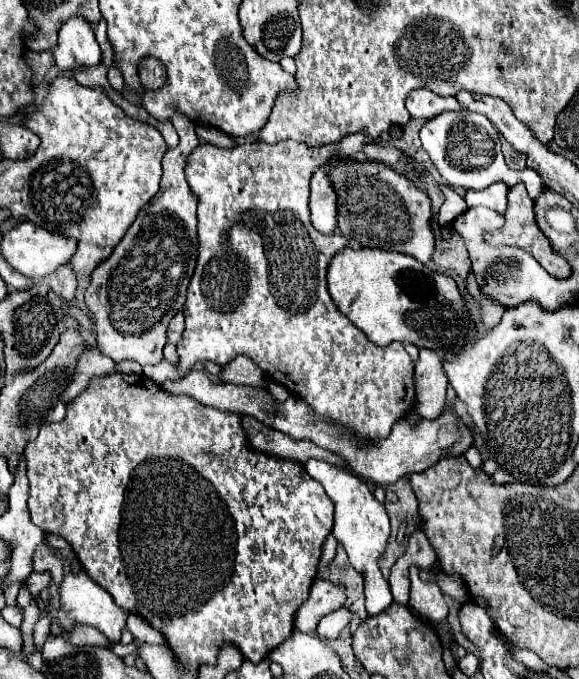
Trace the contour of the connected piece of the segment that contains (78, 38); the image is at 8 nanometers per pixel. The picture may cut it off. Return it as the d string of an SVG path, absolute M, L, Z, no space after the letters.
M83 16L69 18L59 30L59 44L51 50L55 64L69 72L73 66L101 64L101 48L95 40L91 22Z

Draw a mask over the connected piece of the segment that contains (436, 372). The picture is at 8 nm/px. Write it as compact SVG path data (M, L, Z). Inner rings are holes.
M421 350L415 364L415 408L423 418L437 418L445 406L447 376L443 372L443 356L433 350Z

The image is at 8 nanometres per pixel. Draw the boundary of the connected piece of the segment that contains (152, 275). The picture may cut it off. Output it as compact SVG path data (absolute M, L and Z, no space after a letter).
M118 94L108 97L129 117L159 128L171 150L167 150L163 156L163 178L159 192L139 210L135 222L115 246L113 254L93 270L91 284L85 290L85 304L95 320L97 346L105 356L113 358L115 362L127 358L137 360L141 366L159 364L167 342L167 324L177 310L183 308L185 292L197 264L197 198L189 190L183 168L191 150L195 144L199 144L199 138L195 134L195 124L191 124L191 120L185 116L171 116L171 124L170 121L159 121L148 115L142 106L129 105Z

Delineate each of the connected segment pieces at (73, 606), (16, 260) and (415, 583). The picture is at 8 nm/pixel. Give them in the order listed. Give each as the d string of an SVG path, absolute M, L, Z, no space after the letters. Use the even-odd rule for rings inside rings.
M83 570L79 574L67 572L63 578L63 584L59 588L59 596L61 596L61 604L63 604L63 612L65 616L75 624L87 624L93 626L97 630L101 630L111 642L119 642L121 632L125 628L127 616L129 612L125 612L123 608L119 608L113 600L113 596L99 584L95 584Z
M21 222L19 226L15 226L7 234L3 234L3 242L1 242L1 252L3 252L5 260L15 270L19 270L21 274L25 274L33 280L41 280L41 278L53 274L59 266L69 264L71 256L75 254L75 248L77 248L75 238L59 236L55 232L47 232L45 228L39 228L31 222Z
M411 568L411 598L409 606L417 616L431 624L439 624L447 618L447 604L443 592L435 582L423 582L419 570Z

